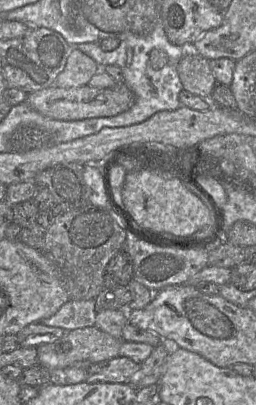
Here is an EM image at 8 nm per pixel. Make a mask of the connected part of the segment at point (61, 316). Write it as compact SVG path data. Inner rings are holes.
M69 300L55 314L43 319L40 323L72 331L92 327L95 325L95 320L95 300Z

